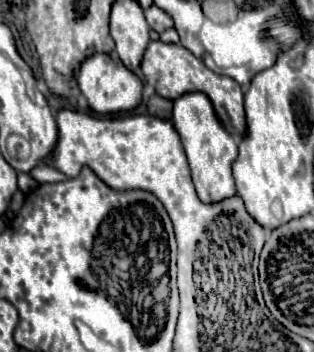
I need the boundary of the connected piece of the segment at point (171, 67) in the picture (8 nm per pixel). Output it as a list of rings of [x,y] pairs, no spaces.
[[[162,40],[150,42],[144,58],[140,62],[140,72],[144,74],[144,80],[156,90],[156,94],[160,94],[162,98],[168,100],[176,100],[178,96],[186,94],[186,92],[204,92],[210,96],[210,100],[214,102],[214,108],[220,116],[220,120],[224,122],[224,126],[236,134],[242,136],[244,134],[244,94],[242,88],[228,76],[218,76],[214,74],[210,68],[204,66],[202,60],[198,60],[188,48],[184,48],[182,44],[166,44]]]

